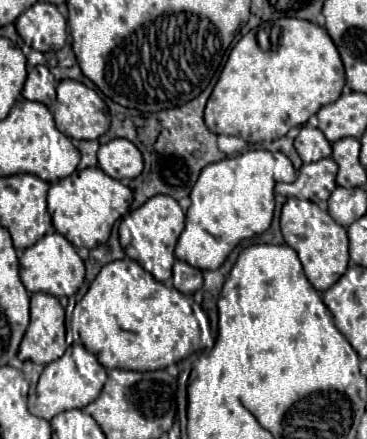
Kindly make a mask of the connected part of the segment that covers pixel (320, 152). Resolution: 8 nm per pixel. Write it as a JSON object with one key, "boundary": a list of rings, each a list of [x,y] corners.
{"boundary":[[[311,126],[301,128],[299,136],[295,138],[295,148],[305,164],[331,156],[329,140],[325,138],[325,134],[319,128],[311,128]]]}

